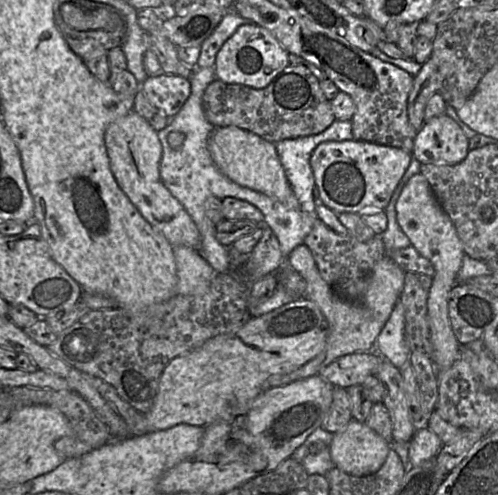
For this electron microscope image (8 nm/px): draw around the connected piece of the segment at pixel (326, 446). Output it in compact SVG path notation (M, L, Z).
M319 426L290 457L298 461L311 474L325 476L336 467L330 454L330 444L334 434Z

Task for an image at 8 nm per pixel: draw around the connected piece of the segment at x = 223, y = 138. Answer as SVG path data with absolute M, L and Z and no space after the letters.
M237 126L215 127L208 147L219 169L236 183L275 197L288 209L299 210L300 205L286 177L274 142Z

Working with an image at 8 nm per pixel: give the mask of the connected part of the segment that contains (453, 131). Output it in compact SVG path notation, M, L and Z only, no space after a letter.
M447 113L424 122L418 130L411 150L413 158L422 164L457 164L468 152L469 138Z

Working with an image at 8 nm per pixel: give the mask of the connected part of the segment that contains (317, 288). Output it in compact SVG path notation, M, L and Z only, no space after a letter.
M306 245L295 247L286 257L286 260L306 280L306 297L320 308L328 324L328 334L324 349L316 357L289 374L271 377L268 380L268 388L317 375L330 362L342 355L375 350L377 336L399 300L405 283L406 271L391 256L385 255L377 262L369 275L363 296L358 301L353 302L337 295L321 277L313 255Z

